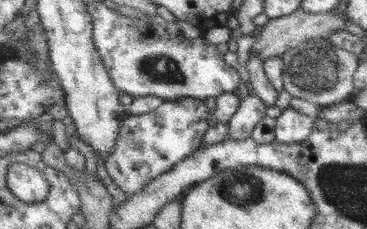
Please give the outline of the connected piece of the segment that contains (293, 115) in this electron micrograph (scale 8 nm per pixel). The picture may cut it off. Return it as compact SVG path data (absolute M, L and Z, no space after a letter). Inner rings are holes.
M291 107L281 111L275 130L277 141L284 144L302 143L315 130L316 118L300 114Z

